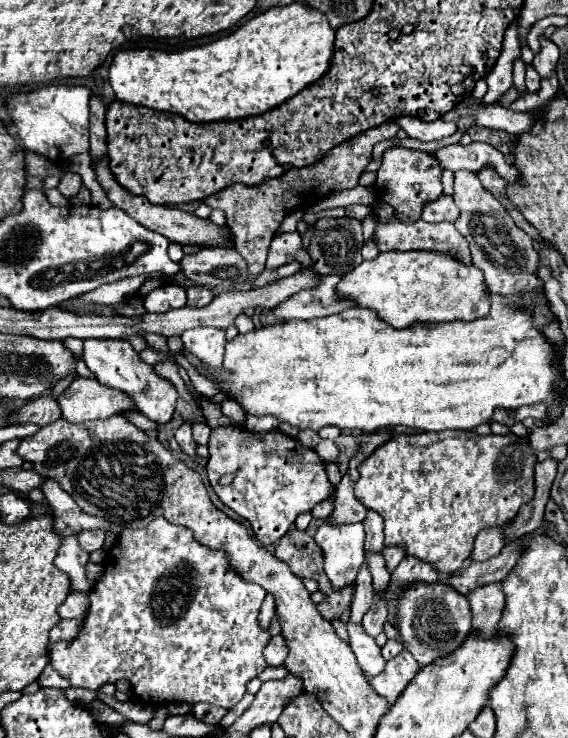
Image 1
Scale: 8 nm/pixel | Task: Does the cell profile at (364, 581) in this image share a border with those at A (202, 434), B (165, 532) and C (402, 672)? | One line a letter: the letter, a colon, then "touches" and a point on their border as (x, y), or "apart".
A: apart
B: apart
C: apart

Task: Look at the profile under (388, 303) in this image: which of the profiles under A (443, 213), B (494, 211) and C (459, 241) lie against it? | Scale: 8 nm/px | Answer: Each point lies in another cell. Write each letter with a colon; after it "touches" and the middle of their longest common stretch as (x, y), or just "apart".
A: apart
B: touches (482, 274)
C: touches (430, 250)

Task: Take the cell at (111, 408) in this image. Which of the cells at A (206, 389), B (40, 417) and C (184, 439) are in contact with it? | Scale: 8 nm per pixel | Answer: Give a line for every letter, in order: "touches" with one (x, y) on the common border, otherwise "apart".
A: apart
B: touches (58, 406)
C: apart

